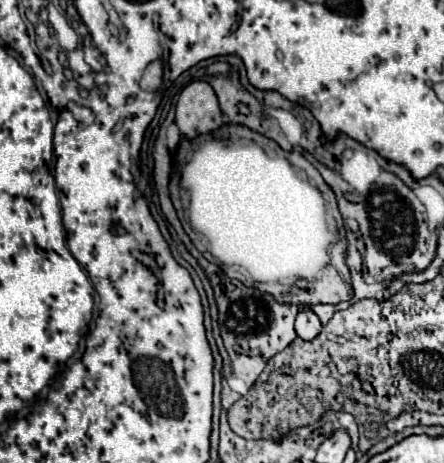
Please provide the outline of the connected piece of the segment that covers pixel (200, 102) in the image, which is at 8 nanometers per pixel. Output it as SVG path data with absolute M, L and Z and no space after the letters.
M196 80L182 90L176 104L176 124L186 138L206 134L224 124L218 98L208 82Z

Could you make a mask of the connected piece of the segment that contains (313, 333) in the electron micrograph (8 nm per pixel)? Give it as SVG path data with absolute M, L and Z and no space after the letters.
M304 308L302 312L298 312L298 316L296 316L296 334L302 340L316 338L320 334L320 330L322 330L322 324L310 308Z

